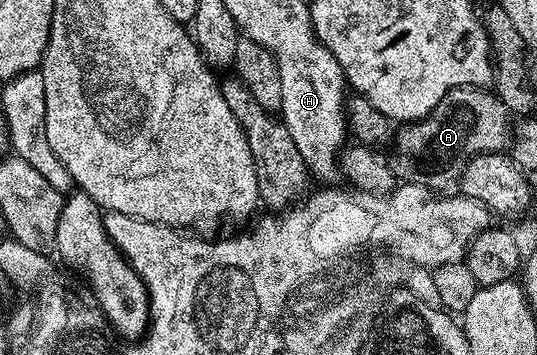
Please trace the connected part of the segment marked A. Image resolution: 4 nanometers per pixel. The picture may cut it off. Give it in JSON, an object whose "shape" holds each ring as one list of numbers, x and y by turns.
{"shape":[[464,85,452,90,423,121,411,121,403,124,402,129,393,138,394,161,392,168,403,182,423,185,435,191,445,190,445,185,452,186,459,180,466,165,482,153,502,153,512,140,512,117,505,105,489,88]]}

